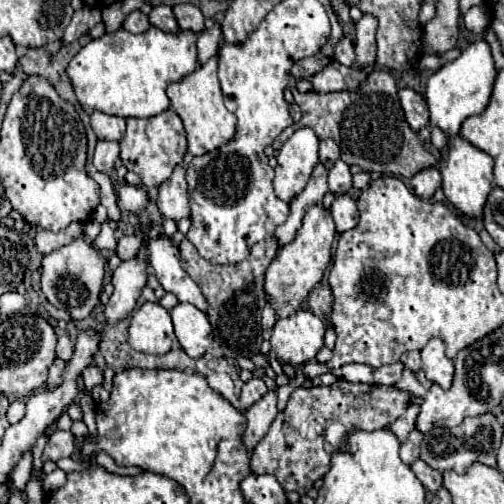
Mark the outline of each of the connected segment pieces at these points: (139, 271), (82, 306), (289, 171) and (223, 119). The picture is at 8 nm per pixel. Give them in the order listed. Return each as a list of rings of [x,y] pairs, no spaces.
[[[140,249],[140,253],[132,261],[120,263],[120,267],[112,275],[114,293],[110,295],[110,301],[106,305],[106,321],[116,323],[136,307],[138,297],[146,285],[146,253]]]
[[[82,235],[76,237],[72,243],[42,257],[42,281],[40,281],[42,293],[50,305],[68,311],[70,317],[78,321],[88,317],[96,307],[104,283],[104,273],[106,273],[106,259],[92,245],[92,241],[88,241]]]
[[[300,127],[282,145],[276,155],[278,167],[274,177],[274,193],[290,203],[308,183],[318,163],[318,137],[308,127]]]
[[[212,57],[192,75],[188,75],[184,81],[170,83],[168,97],[170,97],[172,109],[180,115],[180,119],[184,123],[190,155],[204,155],[204,153],[228,143],[234,137],[236,117],[224,107],[222,91],[220,91],[220,83],[218,83],[218,75],[216,75],[216,57]]]

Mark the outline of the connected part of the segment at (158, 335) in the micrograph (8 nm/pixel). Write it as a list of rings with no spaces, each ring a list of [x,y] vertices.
[[[144,303],[134,311],[128,329],[128,345],[142,353],[168,353],[174,343],[170,313],[160,303]]]

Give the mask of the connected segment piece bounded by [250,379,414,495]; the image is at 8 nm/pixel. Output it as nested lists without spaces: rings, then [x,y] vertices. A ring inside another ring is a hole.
[[[338,379],[330,387],[298,387],[292,391],[286,409],[277,414],[270,431],[254,447],[252,471],[256,475],[270,473],[284,491],[306,495],[314,481],[328,473],[330,455],[344,447],[344,437],[352,433],[352,429],[376,431],[390,427],[406,411],[412,399],[414,395],[410,391],[402,391],[396,385],[350,383],[346,379]]]

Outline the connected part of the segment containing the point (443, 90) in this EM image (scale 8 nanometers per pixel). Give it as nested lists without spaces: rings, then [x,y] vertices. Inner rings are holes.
[[[484,39],[470,43],[458,59],[446,63],[442,69],[432,73],[426,83],[426,103],[430,109],[430,123],[440,127],[446,135],[460,133],[460,125],[466,117],[478,115],[488,107],[492,87],[496,81],[496,67],[490,45]]]

